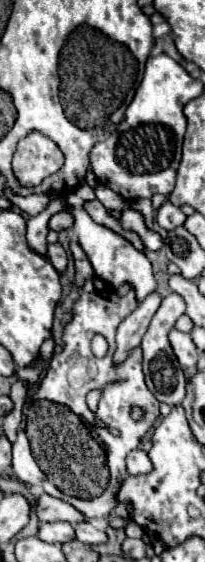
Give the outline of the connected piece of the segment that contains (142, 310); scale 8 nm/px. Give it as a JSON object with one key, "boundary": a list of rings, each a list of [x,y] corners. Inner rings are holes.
{"boundary":[[[159,293],[149,295],[117,329],[117,349],[113,353],[113,365],[121,365],[129,353],[141,345],[141,339],[149,327],[151,317],[159,309],[161,297]]]}

